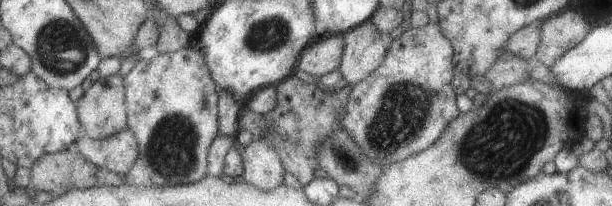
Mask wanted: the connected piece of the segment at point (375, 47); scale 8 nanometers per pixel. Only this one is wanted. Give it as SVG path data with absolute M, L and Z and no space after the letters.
M372 21L354 27L346 33L346 48L339 71L347 84L355 87L382 64L388 52L390 36L378 32Z

